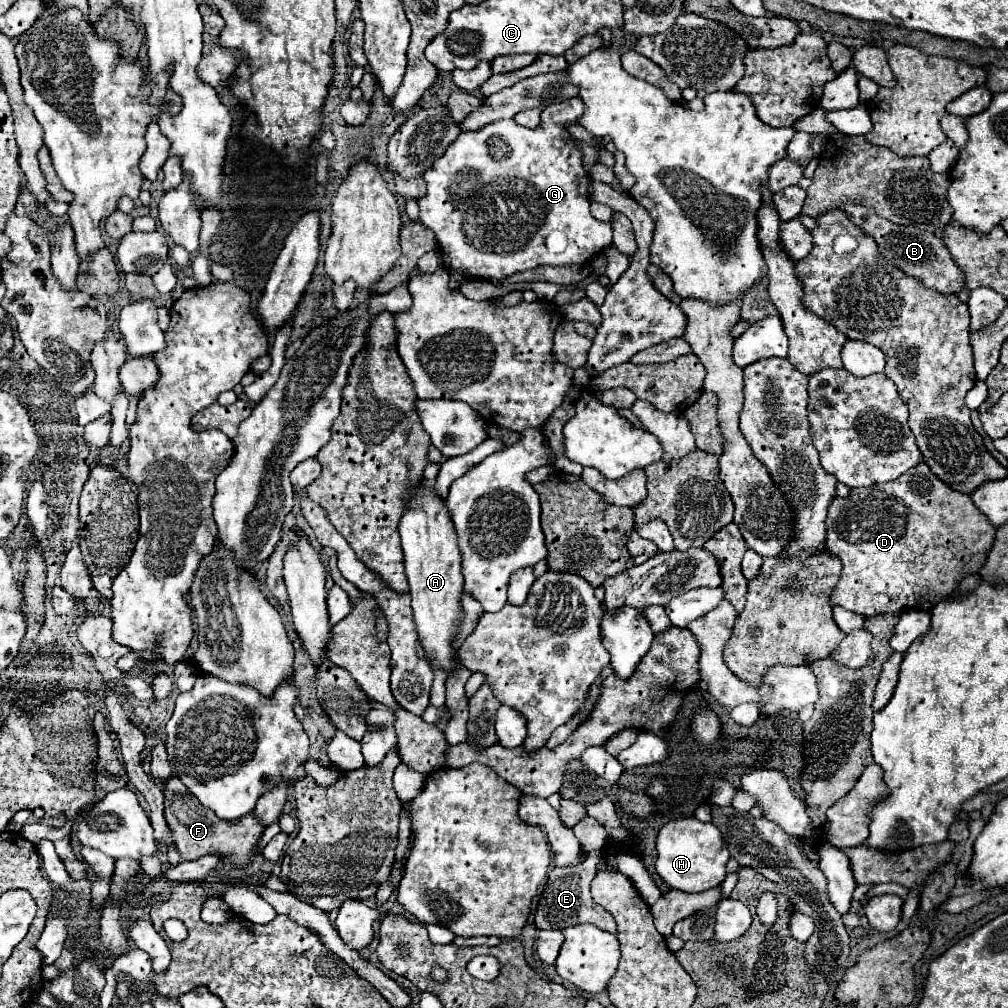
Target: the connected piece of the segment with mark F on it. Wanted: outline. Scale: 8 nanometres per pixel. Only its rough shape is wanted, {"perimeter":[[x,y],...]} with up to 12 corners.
{"perimeter":[[176,776],[164,782],[166,822],[186,860],[224,854],[248,864],[264,826],[216,818]]}

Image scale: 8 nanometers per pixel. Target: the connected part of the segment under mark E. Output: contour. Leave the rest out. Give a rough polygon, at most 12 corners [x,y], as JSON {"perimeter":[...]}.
{"perimeter":[[600,852],[554,868],[536,908],[536,928],[590,922],[616,934],[594,904],[590,882]]}

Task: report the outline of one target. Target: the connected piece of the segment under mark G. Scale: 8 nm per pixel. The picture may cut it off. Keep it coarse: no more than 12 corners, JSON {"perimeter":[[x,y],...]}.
{"perimeter":[[582,98],[462,132],[424,174],[448,272],[582,266]]}

